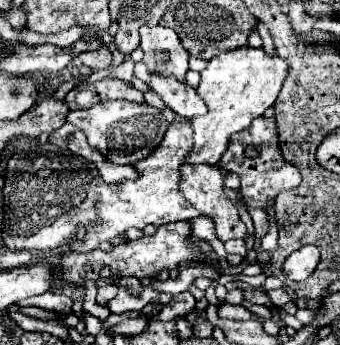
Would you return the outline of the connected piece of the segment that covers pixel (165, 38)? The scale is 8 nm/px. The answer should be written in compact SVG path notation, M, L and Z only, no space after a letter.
M142 26L140 48L144 52L144 64L152 74L174 76L178 80L186 78L186 72L190 70L190 54L184 50L178 34L172 28Z

